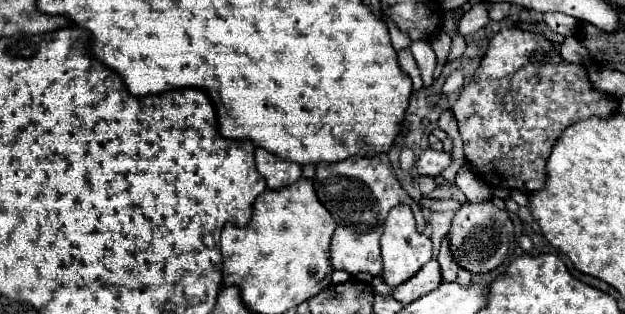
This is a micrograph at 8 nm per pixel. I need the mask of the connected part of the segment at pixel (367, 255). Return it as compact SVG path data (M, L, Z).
M386 155L348 157L338 163L318 163L314 189L322 205L332 213L336 221L336 231L330 241L330 263L334 269L344 269L352 275L356 273L382 275L384 267L382 267L380 237L384 231L388 211L398 203L414 205L416 229L420 233L426 229L426 221L418 203L402 189Z

